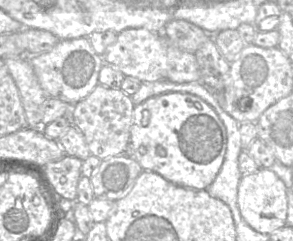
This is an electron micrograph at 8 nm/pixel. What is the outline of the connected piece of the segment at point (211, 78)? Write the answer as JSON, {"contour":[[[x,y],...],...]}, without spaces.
{"contour":[[[207,40],[194,56],[201,74],[200,82],[207,90],[211,92],[212,89],[223,89],[222,77],[228,73],[231,62],[220,54],[214,42]]]}

